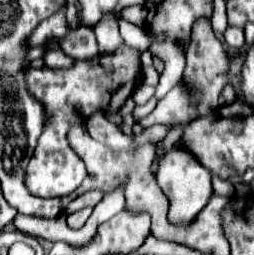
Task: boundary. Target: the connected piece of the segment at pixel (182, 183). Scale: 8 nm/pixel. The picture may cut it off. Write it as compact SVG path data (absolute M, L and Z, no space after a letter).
M153 141L151 144L155 146L154 162L158 164L156 181L170 203L168 205L168 221L170 221L170 225L186 227L196 221L200 209L206 207L212 197L212 183L210 183L212 173L208 169L204 169L202 165L198 165L198 161L190 153L186 153L184 149L169 149L162 156L160 153L163 141Z

